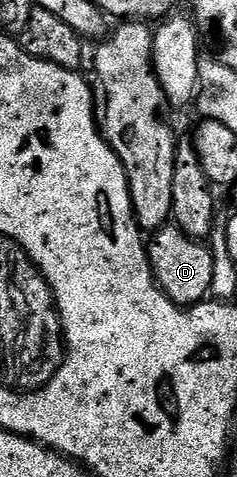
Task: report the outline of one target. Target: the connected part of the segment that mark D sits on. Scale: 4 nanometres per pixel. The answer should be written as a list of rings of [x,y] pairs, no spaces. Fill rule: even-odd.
[[[166,226],[152,233],[147,247],[153,278],[173,304],[191,308],[210,295],[215,262],[208,243],[192,240],[181,228]]]

